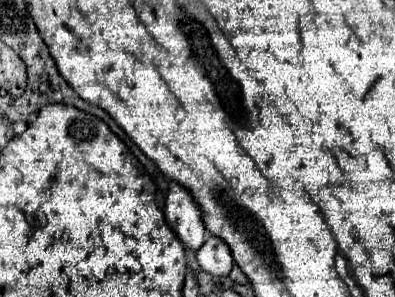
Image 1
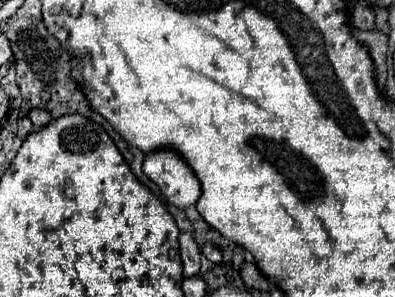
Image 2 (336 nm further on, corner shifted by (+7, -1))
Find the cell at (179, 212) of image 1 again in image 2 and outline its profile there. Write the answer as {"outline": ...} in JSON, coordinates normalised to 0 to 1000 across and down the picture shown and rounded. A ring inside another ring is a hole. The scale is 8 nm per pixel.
{"outline":[[[408,498],[367,519],[362,579],[408,633],[428,687],[473,700],[504,673],[504,606],[443,505]]]}

